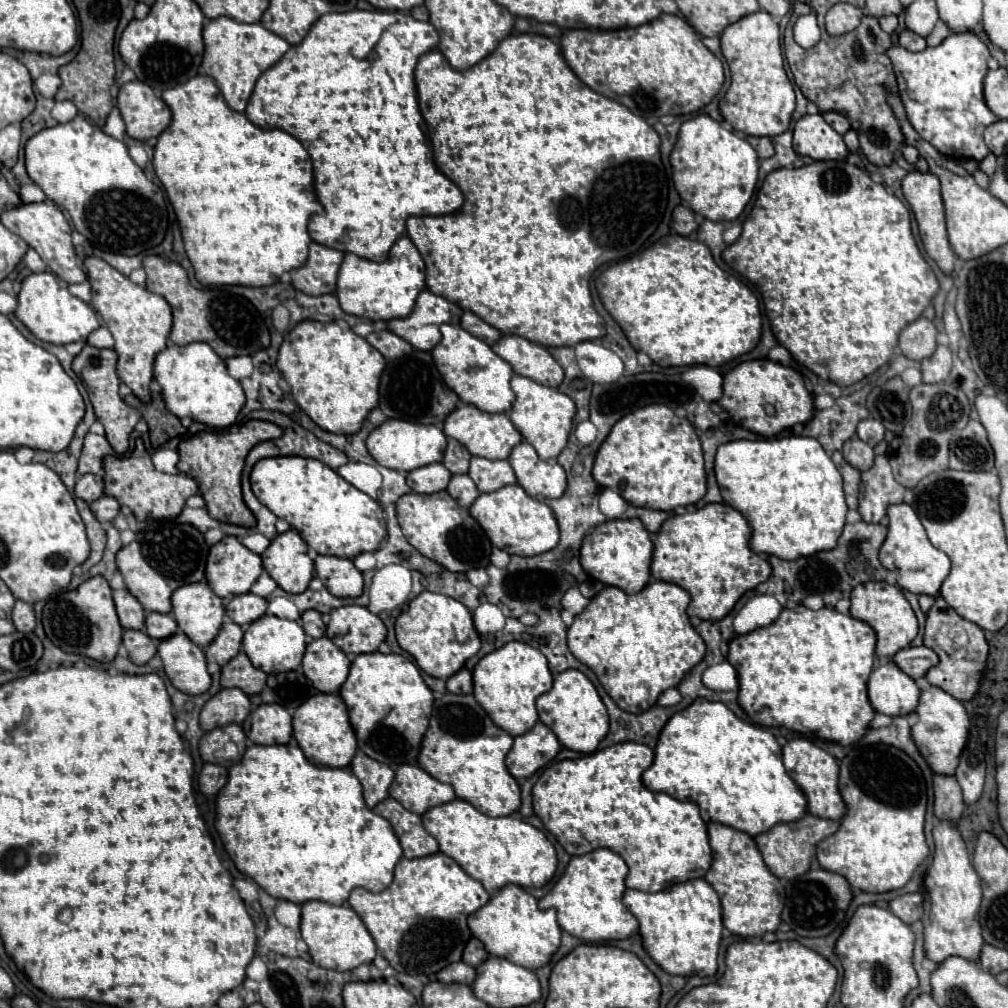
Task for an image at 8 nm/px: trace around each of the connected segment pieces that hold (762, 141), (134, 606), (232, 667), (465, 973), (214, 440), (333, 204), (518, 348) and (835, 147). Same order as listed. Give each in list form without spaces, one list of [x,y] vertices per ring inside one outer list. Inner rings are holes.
[[[747,137],[747,141],[753,145],[753,149],[757,151],[757,155],[761,159],[767,159],[767,157],[773,157],[773,145],[771,145],[771,139],[769,137]]]
[[[113,591],[113,601],[117,607],[117,615],[123,629],[143,629],[145,627],[145,611],[141,603],[127,591]]]
[[[239,653],[227,665],[221,667],[221,687],[223,689],[237,687],[245,691],[247,695],[257,695],[263,691],[265,679],[267,675],[261,669],[253,667],[245,653]]]
[[[459,961],[459,963],[451,963],[445,969],[439,971],[439,981],[443,983],[463,983],[463,985],[473,985],[475,981],[475,967]]]
[[[247,421],[239,431],[201,431],[189,439],[183,439],[179,443],[179,463],[177,469],[201,485],[201,495],[207,503],[209,515],[231,525],[241,527],[255,527],[255,515],[245,505],[241,495],[241,471],[245,465],[245,457],[249,449],[253,449],[261,441],[277,439],[281,437],[281,427],[273,425],[269,421]],[[231,519],[249,519],[249,521],[231,521]]]
[[[347,11],[347,13],[327,13],[323,17],[319,17],[319,21],[309,29],[309,33],[305,35],[305,39],[299,45],[293,45],[285,57],[281,57],[281,61],[277,65],[273,65],[271,69],[267,69],[255,83],[253,95],[247,103],[245,109],[245,117],[261,127],[261,129],[281,129],[289,135],[293,135],[295,139],[299,139],[305,149],[311,155],[313,161],[313,171],[315,171],[315,191],[319,201],[325,207],[325,215],[313,215],[309,219],[309,235],[315,243],[327,245],[327,247],[335,247],[347,253],[355,253],[363,259],[369,261],[385,261],[389,257],[389,251],[393,247],[393,243],[405,233],[405,223],[411,215],[449,215],[455,213],[465,197],[463,193],[457,189],[457,185],[453,181],[449,181],[435,165],[433,161],[433,149],[431,149],[431,141],[427,139],[427,129],[417,105],[417,89],[415,89],[415,79],[413,79],[413,69],[417,59],[435,49],[439,45],[439,33],[435,31],[435,27],[427,21],[417,21],[411,15],[399,13],[399,11]],[[367,47],[373,47],[373,51],[367,55]]]
[[[503,335],[501,341],[493,345],[493,351],[499,357],[505,357],[517,375],[529,377],[547,387],[559,387],[563,381],[563,369],[551,353],[519,335]]]
[[[819,113],[803,115],[795,123],[793,147],[801,157],[807,155],[815,161],[843,161],[849,155],[843,135],[839,135]]]

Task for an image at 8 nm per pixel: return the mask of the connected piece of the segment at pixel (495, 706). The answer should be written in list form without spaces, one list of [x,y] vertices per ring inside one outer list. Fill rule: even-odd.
[[[509,641],[507,645],[485,655],[473,669],[475,691],[473,697],[489,713],[493,723],[505,729],[511,737],[527,733],[539,719],[535,701],[539,695],[553,687],[553,675],[549,663],[539,649],[525,645],[521,641]]]

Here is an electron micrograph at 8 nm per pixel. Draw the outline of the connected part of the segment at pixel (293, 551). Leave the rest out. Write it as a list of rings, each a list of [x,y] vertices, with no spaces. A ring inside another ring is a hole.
[[[289,529],[289,531],[277,535],[271,541],[271,545],[265,549],[261,559],[263,559],[265,571],[287,593],[303,593],[309,587],[309,581],[313,579],[313,561],[311,561],[309,553],[307,553],[307,543],[301,539],[301,535],[295,529]]]

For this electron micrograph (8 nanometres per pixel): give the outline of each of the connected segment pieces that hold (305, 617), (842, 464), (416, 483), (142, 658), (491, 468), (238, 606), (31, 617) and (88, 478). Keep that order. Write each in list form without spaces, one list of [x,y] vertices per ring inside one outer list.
[[[309,609],[301,615],[301,621],[303,621],[303,629],[309,637],[323,637],[325,635],[325,623],[321,619],[321,613],[317,613],[315,609]]]
[[[835,451],[835,453],[831,455],[831,459],[833,459],[833,463],[837,465],[837,469],[839,469],[841,475],[843,475],[843,489],[845,489],[845,499],[847,499],[849,509],[857,509],[857,507],[859,507],[859,483],[861,483],[861,473],[859,473],[855,467],[851,467],[851,465],[843,459],[841,451]]]
[[[431,463],[427,467],[419,467],[415,471],[411,471],[407,475],[407,485],[415,491],[415,493],[423,493],[423,495],[431,495],[431,493],[439,493],[445,491],[449,481],[451,481],[451,473],[449,469],[445,469],[443,463]]]
[[[125,631],[123,645],[129,651],[129,659],[135,665],[145,665],[157,655],[157,643],[145,631]]]
[[[471,457],[469,477],[475,481],[481,493],[491,493],[505,485],[517,483],[517,477],[509,461],[491,461],[485,457]]]
[[[245,593],[245,595],[237,595],[233,597],[227,607],[225,613],[237,623],[237,625],[249,625],[253,621],[257,621],[259,617],[263,617],[267,613],[267,599],[265,597],[257,597],[253,593]]]
[[[17,601],[15,609],[13,609],[13,623],[15,623],[17,631],[21,631],[21,633],[33,631],[37,625],[37,617],[35,617],[33,607],[25,601]]]
[[[81,475],[77,479],[75,495],[81,497],[81,499],[85,499],[87,503],[93,503],[103,493],[105,493],[105,485],[103,485],[103,477],[101,475]]]

